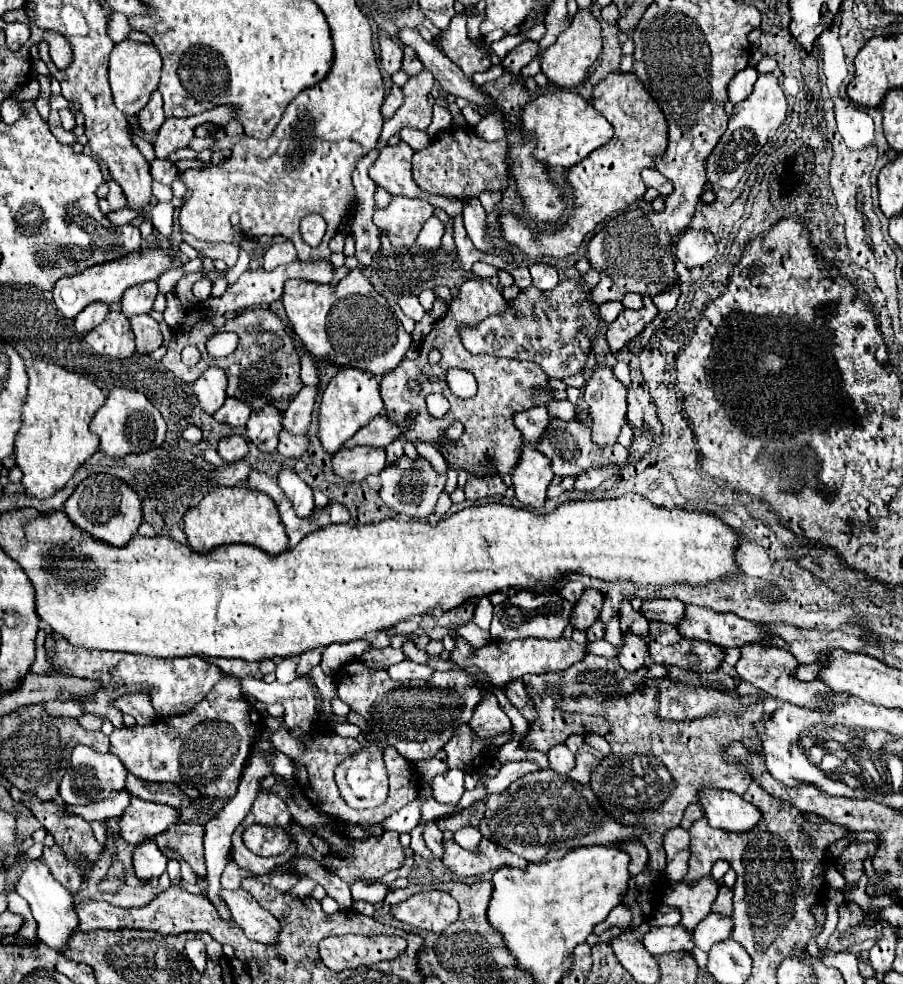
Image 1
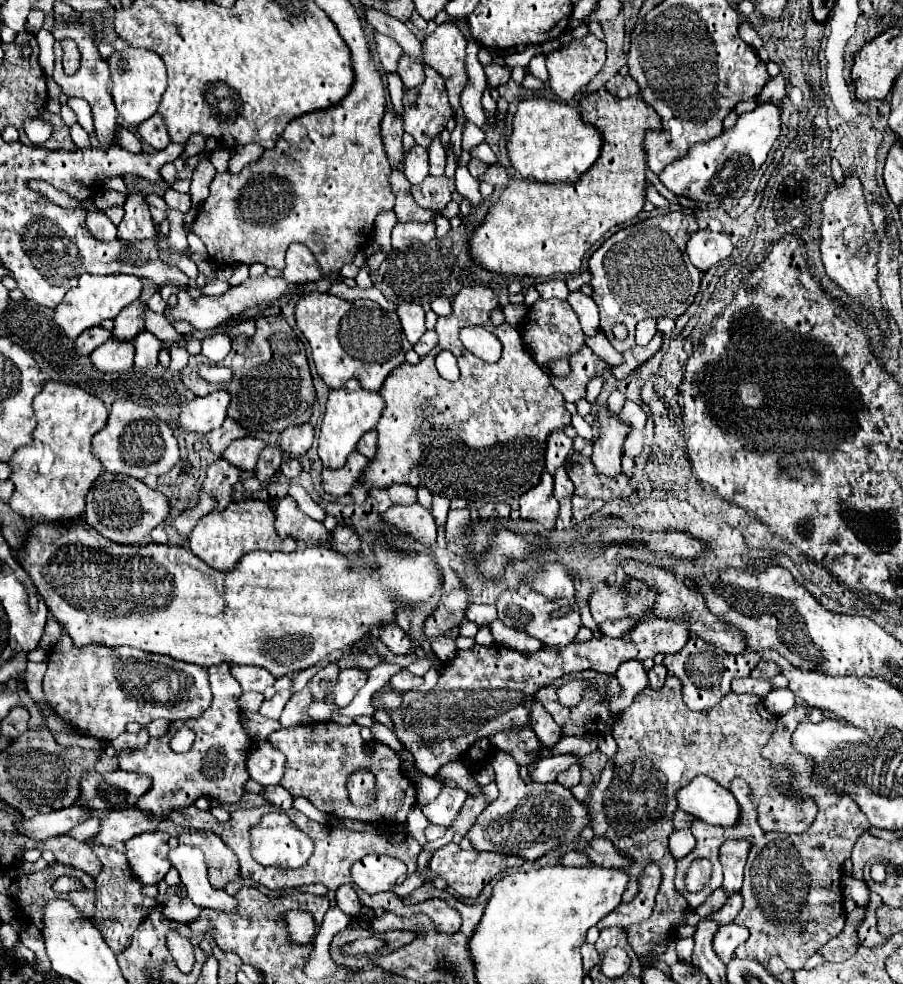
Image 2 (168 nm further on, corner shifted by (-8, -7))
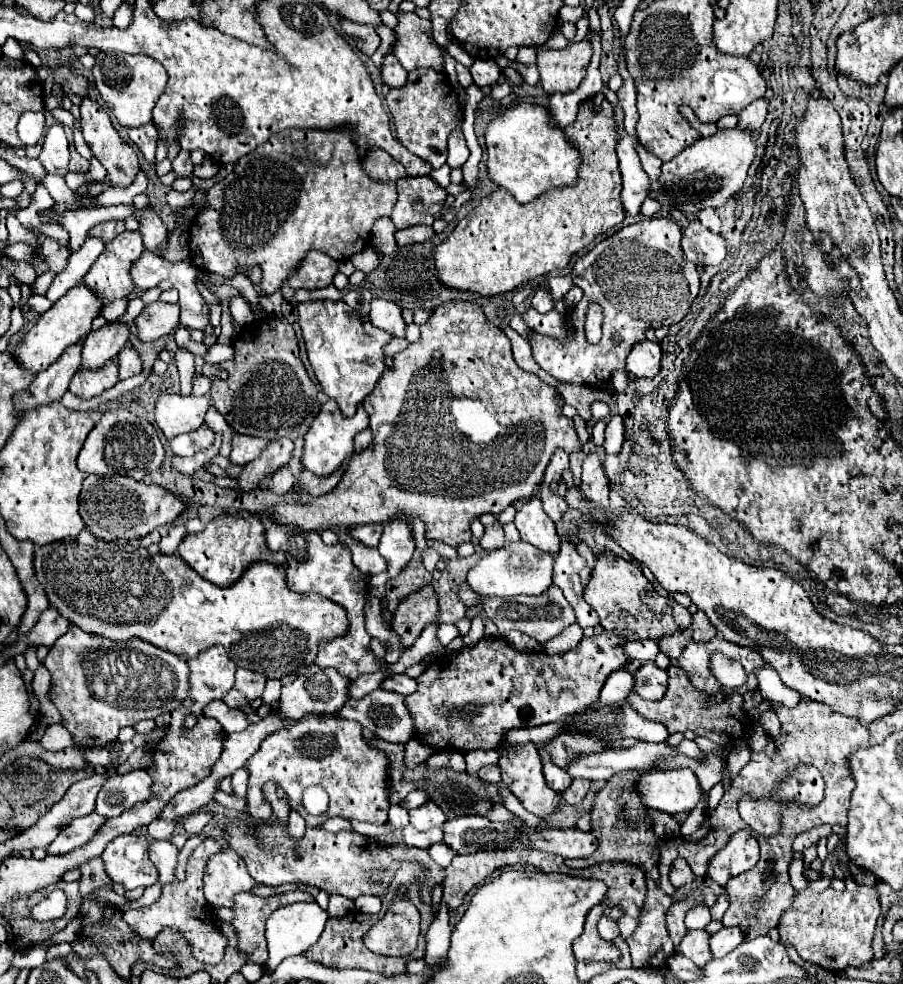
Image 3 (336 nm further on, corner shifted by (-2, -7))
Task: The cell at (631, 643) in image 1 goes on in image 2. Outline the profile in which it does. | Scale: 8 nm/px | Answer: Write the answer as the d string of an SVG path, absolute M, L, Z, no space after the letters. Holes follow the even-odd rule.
M655 665L655 667L647 673L647 677L649 677L649 687L653 687L655 691L661 689L663 683L665 683L665 679L667 679L667 669L665 669L665 665Z

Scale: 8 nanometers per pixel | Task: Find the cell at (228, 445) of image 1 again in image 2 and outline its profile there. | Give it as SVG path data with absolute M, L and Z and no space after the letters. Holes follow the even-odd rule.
M243 437L243 439L237 439L233 441L225 453L223 453L223 459L231 461L233 465L245 469L245 471L253 471L253 467L257 465L257 459L259 459L259 453L265 449L265 441L263 439L257 439L257 437Z

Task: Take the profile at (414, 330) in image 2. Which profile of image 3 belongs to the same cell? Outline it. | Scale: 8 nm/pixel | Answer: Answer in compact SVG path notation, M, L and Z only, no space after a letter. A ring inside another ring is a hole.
M373 299L369 319L375 327L393 333L395 337L405 337L405 321L401 315L401 307L387 299Z

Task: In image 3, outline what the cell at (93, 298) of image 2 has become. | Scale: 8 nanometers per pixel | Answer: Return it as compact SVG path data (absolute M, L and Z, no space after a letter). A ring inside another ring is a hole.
M83 281L73 285L59 301L53 303L53 307L49 311L45 311L39 317L35 327L17 345L15 357L17 357L17 361L21 361L21 367L29 369L31 373L39 373L39 371L47 369L65 351L65 347L77 343L81 337L91 333L91 321L101 313L103 305L105 305L103 299L99 295L95 295L95 291L91 287L87 287Z

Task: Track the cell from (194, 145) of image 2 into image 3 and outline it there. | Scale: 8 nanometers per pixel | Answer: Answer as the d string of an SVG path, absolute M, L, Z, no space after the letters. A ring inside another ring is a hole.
M181 149L179 155L173 159L173 171L177 173L177 177L189 177L193 171L191 159L189 159L189 151Z

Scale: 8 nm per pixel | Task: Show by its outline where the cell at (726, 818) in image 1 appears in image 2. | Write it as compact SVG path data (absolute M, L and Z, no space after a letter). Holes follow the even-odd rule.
M697 775L689 785L677 789L677 805L681 811L709 825L731 827L739 821L739 807L733 793L707 775Z

